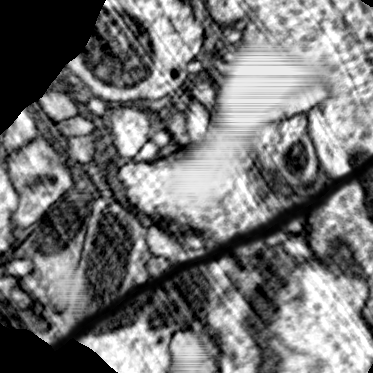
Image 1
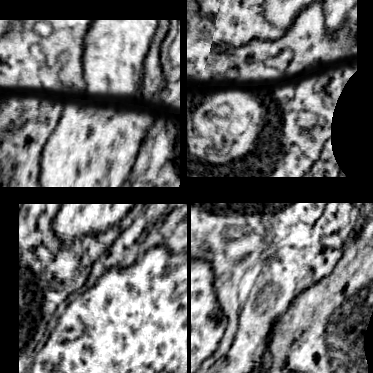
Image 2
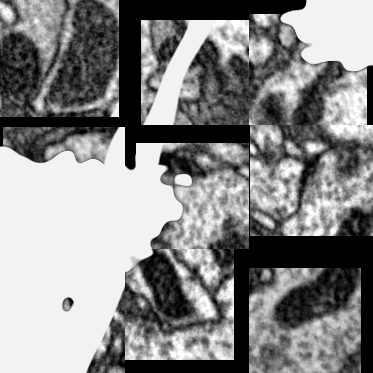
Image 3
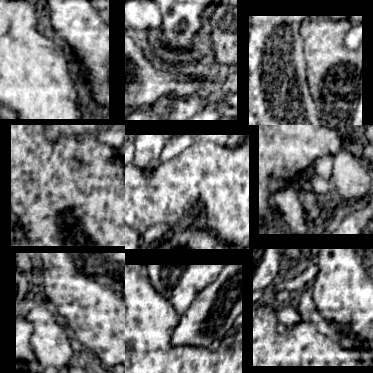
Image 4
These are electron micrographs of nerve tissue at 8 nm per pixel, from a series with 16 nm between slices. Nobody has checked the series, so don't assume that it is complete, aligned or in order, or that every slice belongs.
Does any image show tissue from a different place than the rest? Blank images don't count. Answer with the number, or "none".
2

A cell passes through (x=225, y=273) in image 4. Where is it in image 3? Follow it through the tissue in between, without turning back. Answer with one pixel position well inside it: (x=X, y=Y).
(x=151, y=271)

